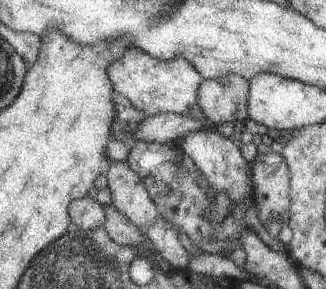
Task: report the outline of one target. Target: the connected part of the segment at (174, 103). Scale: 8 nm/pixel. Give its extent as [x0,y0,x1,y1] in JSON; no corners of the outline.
[110,47,207,119]

